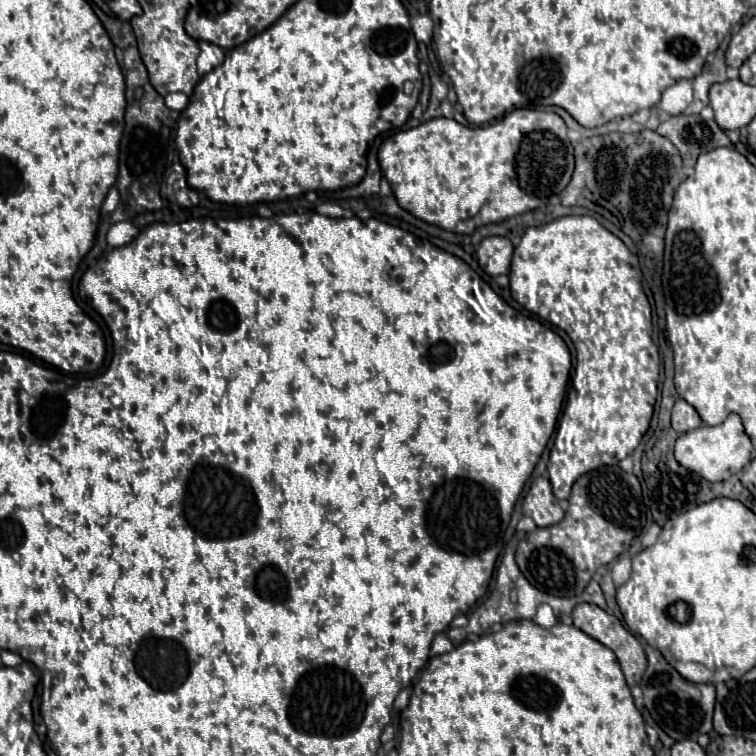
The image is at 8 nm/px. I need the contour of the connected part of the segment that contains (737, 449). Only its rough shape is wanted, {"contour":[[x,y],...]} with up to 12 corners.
{"contour":[[741,418],[699,426],[675,442],[681,466],[719,482],[751,460]]}

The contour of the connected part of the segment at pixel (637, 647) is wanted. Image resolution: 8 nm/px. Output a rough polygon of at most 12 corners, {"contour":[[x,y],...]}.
{"contour":[[583,602],[573,624],[615,652],[629,686],[647,656],[619,618]]}

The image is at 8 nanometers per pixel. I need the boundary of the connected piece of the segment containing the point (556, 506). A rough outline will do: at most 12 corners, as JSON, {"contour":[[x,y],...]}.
{"contour":[[539,476],[523,498],[523,514],[553,526],[563,508]]}

